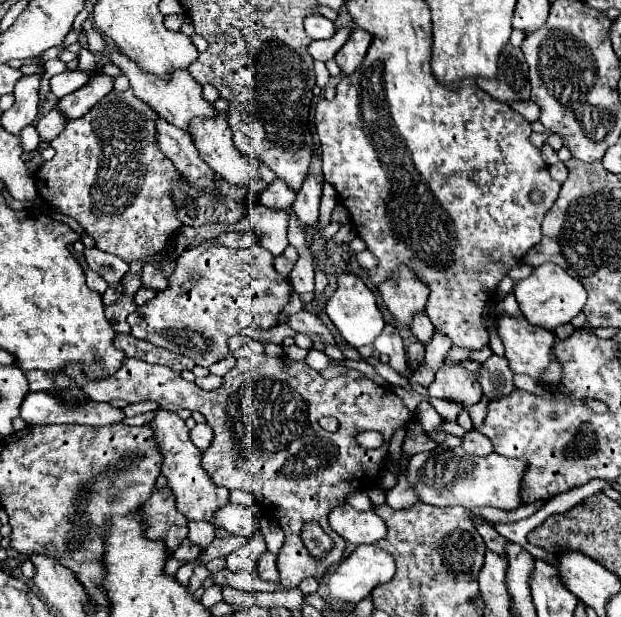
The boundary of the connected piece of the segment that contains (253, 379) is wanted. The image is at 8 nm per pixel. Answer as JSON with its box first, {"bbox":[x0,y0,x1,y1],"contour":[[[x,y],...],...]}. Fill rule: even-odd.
{"bbox":[63,353,411,589],"contour":[[[263,353],[263,355],[237,359],[235,367],[227,371],[227,375],[223,377],[223,385],[213,391],[205,391],[195,383],[185,381],[173,369],[161,365],[149,365],[145,361],[129,359],[129,357],[121,361],[121,367],[117,369],[117,373],[113,373],[113,377],[91,379],[87,377],[83,365],[79,363],[69,363],[63,371],[67,377],[77,381],[85,397],[91,401],[111,401],[111,399],[123,399],[127,403],[155,401],[161,409],[167,411],[177,412],[179,409],[187,409],[201,413],[207,425],[213,429],[213,441],[209,449],[203,453],[201,465],[215,485],[225,487],[229,491],[241,489],[251,493],[253,503],[261,509],[261,513],[279,523],[279,527],[285,533],[285,543],[277,555],[277,569],[287,589],[295,589],[297,583],[301,583],[307,577],[321,579],[331,565],[341,561],[345,551],[345,541],[329,527],[327,515],[331,509],[343,505],[347,493],[355,489],[369,489],[377,483],[375,479],[379,477],[379,469],[387,455],[387,445],[393,431],[401,425],[407,425],[407,421],[411,419],[407,407],[391,389],[379,387],[371,379],[351,379],[347,375],[325,379],[321,373],[313,371],[305,361],[293,361],[287,355],[267,357]],[[321,417],[335,417],[339,421],[339,429],[335,433],[323,431],[319,427]],[[367,429],[379,431],[383,435],[385,441],[379,449],[365,451],[355,443],[353,439],[355,433]],[[307,523],[319,523],[323,531],[335,541],[335,547],[323,557],[313,557],[301,539],[301,529]]]}

